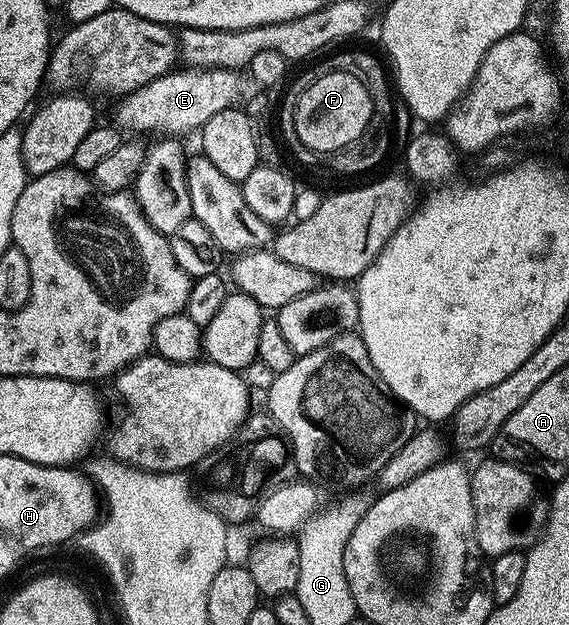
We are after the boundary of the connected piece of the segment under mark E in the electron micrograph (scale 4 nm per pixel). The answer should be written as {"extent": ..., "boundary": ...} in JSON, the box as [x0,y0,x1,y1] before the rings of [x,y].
{"extent":[116,65,242,137],"boundary":[[[192,65],[186,66],[184,69],[186,71],[181,71],[182,69],[168,71],[163,77],[155,77],[155,81],[124,96],[117,107],[116,126],[126,132],[128,132],[127,130],[154,131],[154,136],[157,137],[185,137],[188,131],[200,132],[203,124],[211,121],[211,117],[215,117],[215,113],[223,113],[223,109],[234,106],[238,102],[236,99],[242,98],[241,79],[237,76],[240,74],[236,70],[228,67],[194,67]]]}

